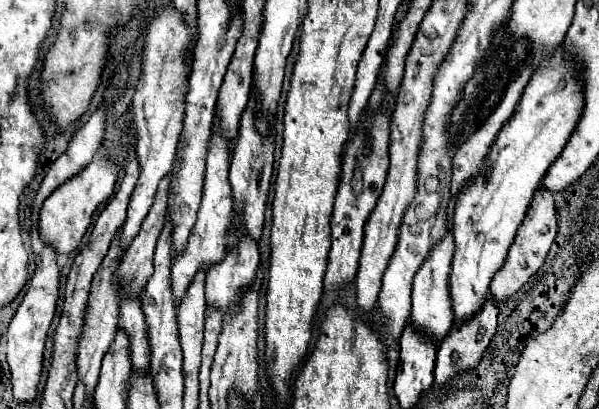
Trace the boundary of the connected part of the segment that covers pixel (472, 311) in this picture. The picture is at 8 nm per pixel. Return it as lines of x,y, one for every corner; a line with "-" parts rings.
559,48
555,60
551,60
539,76
531,76
515,114
497,134
479,176
455,196
451,230
455,238
455,256
449,276
455,324
471,320
487,302
491,280
507,258
537,186
555,156
563,150
567,136
571,136
575,128
575,120
579,120
579,84
575,84
575,76
567,72
567,66
559,64
561,54
563,50

